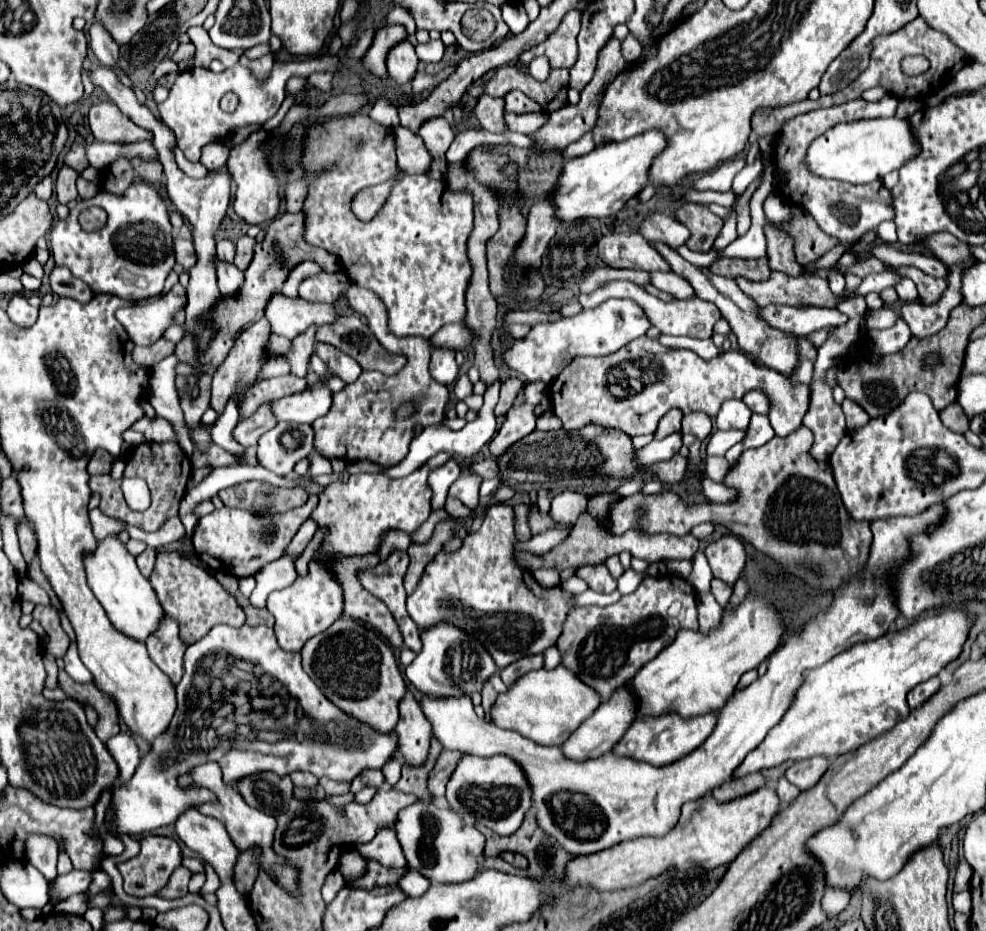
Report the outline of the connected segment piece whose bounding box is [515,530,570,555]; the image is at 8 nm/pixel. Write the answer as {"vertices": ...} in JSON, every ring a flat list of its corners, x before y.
{"vertices":[[549,530,535,535,527,542,517,542,515,549,517,551,523,550,537,555,545,554,565,540,569,534,570,530]]}

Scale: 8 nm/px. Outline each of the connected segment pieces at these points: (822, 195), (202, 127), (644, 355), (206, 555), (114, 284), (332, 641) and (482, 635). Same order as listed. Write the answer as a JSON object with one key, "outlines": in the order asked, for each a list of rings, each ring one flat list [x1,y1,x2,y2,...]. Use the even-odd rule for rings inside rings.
{"outlines":[[[885,96,879,102,867,102,867,100,853,100,847,104,839,104,839,106,831,106,831,108,821,108,821,110,813,110,807,114,799,114,793,120,785,122,779,136,777,136,777,144,775,144,775,164,777,164,777,176,779,176,779,190,783,194,783,198,789,204,801,204,805,206,815,222,819,224,819,228,831,236,837,236,841,242,835,250,831,250,829,254,825,254,823,258,815,260,813,264,803,266,805,274,815,274,817,270,829,270,837,258,851,246,855,244,855,240,865,234,871,228,877,228,881,222,885,220,895,220,895,210,891,210,891,190,885,188,885,184,881,180,871,182,869,186,853,186,853,184,845,184,845,182,837,182,837,180,823,180,823,178,815,178,809,174,809,170,803,166,803,158,805,158,805,150,809,148,809,144,821,136,825,130,829,130,831,126,839,124,839,122,855,122,855,120,863,120,863,118,887,118,893,114,893,108,897,108,897,100,891,96]],[[323,56,323,58,311,58,307,62,289,62,289,64,275,64,271,70,271,86,259,84,247,68,241,64,235,64,233,68,227,68,223,72,213,72,209,68,193,68,185,70,177,76,175,84,169,90,169,98,161,102,159,116,163,122,167,122,169,128,175,130,177,134,177,146,185,154,189,162,199,162,201,158,201,148,207,144,221,144,231,130,241,128,241,126,251,126,251,124,263,124,269,118,273,118,285,98,285,82,291,76,301,76,309,78,313,72,335,72,339,66,339,56],[235,92,239,96,237,110,225,112,219,106,219,100,223,94]],[[647,336,629,342,609,356,573,358,571,366,551,382,549,398,565,430,595,422,639,436,653,434,661,416,673,406,681,408,685,414,701,410,713,418,725,400,741,400,749,390,763,390,767,398,771,398,769,422,777,436,787,436,801,426,807,402,811,400,807,384,791,380,763,364,755,364,741,352,721,352,713,360,703,360,691,350,667,348]],[[309,496,309,500,301,508,293,508,285,514,271,514,271,518,277,522,277,534,275,534,275,542,271,546,265,546,261,542,263,526,267,526,267,522,269,522,267,514,251,514,249,510,237,510,237,508,223,506,199,520,195,534,193,534,195,552,213,570,225,570,233,576,253,576,265,564,279,558,287,550,287,546,291,544,299,526,311,516,315,506,317,506,317,496]],[[147,182,131,184,131,188,127,188,121,196,99,192,91,200,77,202,65,220,53,224,49,234,55,264,67,266,71,274,87,282,93,292,105,292,129,300,147,300,161,294,163,282,175,266,167,206,155,186,149,186],[89,206,101,206,107,212,107,224,97,232,85,232,79,226,79,214],[121,270,143,276,145,284,135,284,137,278,119,278]],[[339,618,325,632,307,640,301,656,303,670,335,706,379,732,395,728,405,682,391,646,375,630,367,630,353,618]],[[511,504,491,506,483,516,481,528,471,532,459,550,441,550,427,564,417,588,407,596,407,612,421,630,439,622,467,630,487,648,499,670,523,656,541,654,553,646,573,606,571,594,561,586,539,586,531,572,515,564,513,542]]]}

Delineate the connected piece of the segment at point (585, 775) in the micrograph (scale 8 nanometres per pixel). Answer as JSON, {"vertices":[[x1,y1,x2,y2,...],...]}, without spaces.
{"vertices":[[935,504,919,516,899,516,871,522,873,542,867,568,861,574,863,578,853,578,845,584,839,594,835,594,827,612,811,618,799,634,791,636,785,646,771,656,765,676,757,678,751,686,735,692,727,700,721,708,713,734,697,750,663,768,613,754,603,754,601,758,587,762,573,762,565,758,557,746,539,746,517,732,485,722,475,714,469,696,433,698,423,694,419,702,421,710,433,726,433,736,445,750,477,756,507,754,509,758,515,758,515,762,523,766,527,782,531,782,531,798,537,808,535,818,539,828,547,836,555,838,569,854,593,854,623,840,663,836,675,826,679,810,687,800,701,798,721,786,743,762,743,758,783,718,805,670,817,668,853,644,875,640,889,630,899,612,895,610,895,598,885,578,909,556,909,536,925,532,931,524,937,524,941,516,943,506]]}

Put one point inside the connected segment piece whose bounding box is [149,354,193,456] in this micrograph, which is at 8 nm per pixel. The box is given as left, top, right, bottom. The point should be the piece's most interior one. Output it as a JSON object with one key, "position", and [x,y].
{"position":[163,397]}

